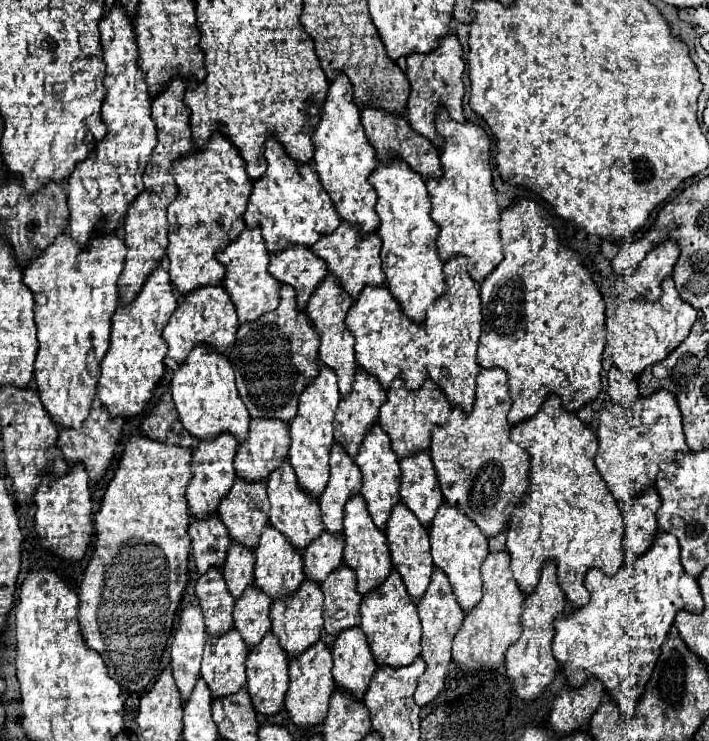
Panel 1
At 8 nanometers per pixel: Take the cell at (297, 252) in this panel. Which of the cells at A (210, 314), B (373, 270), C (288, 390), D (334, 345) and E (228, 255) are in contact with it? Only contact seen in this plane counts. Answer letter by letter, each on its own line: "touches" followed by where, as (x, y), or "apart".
A: apart
B: touches (320, 258)
C: touches (295, 293)
D: touches (314, 289)
E: touches (271, 272)

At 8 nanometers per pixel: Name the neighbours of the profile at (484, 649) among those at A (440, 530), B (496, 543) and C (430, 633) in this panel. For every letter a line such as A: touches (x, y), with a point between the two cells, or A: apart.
A: touches (481, 584)
B: touches (497, 550)
C: touches (455, 636)

